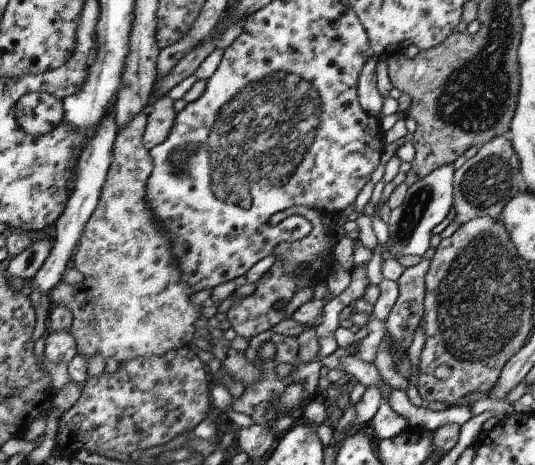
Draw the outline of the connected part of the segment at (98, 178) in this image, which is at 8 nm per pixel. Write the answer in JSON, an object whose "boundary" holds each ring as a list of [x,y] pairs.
{"boundary":[[[109,111],[108,118],[101,123],[95,136],[88,141],[88,146],[80,153],[79,163],[76,165],[75,189],[71,191],[71,197],[65,206],[64,213],[55,222],[55,243],[52,245],[52,254],[41,270],[32,278],[34,289],[38,289],[43,295],[49,297],[50,292],[61,282],[65,269],[69,267],[80,243],[87,221],[97,208],[101,191],[107,173],[112,163],[112,150],[117,135],[116,120],[113,111]]]}

